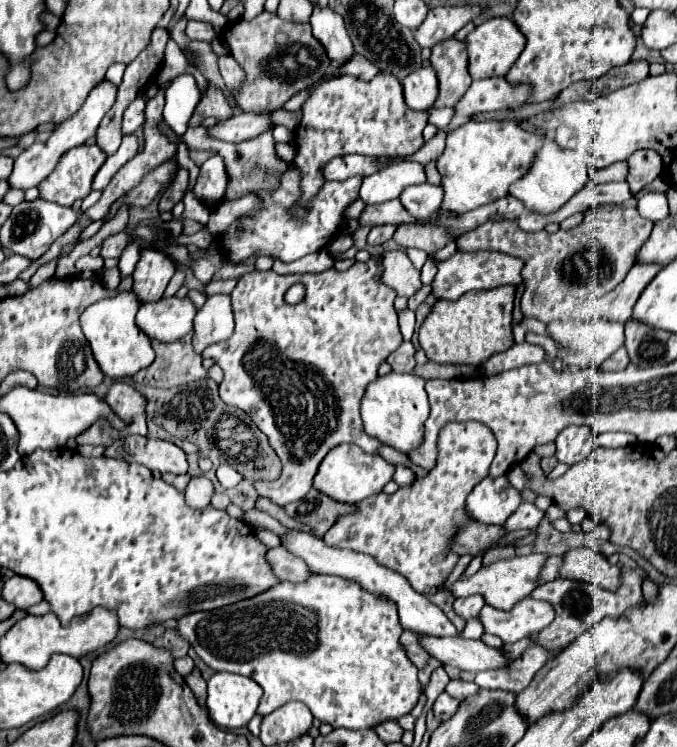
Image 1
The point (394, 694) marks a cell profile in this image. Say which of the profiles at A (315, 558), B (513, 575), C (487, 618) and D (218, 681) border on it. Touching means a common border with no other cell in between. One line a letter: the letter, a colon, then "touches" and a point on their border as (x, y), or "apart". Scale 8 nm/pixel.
A: touches (367, 590)
B: apart
C: apart
D: touches (251, 678)

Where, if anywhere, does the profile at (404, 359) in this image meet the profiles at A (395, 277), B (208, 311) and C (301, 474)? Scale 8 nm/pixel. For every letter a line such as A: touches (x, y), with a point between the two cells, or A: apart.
A: apart
B: apart
C: touches (394, 350)

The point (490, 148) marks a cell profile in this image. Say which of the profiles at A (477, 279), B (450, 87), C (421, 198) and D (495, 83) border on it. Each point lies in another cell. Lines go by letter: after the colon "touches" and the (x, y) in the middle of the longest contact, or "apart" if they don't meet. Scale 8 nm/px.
A: apart
B: apart
C: touches (443, 195)
D: touches (458, 126)

